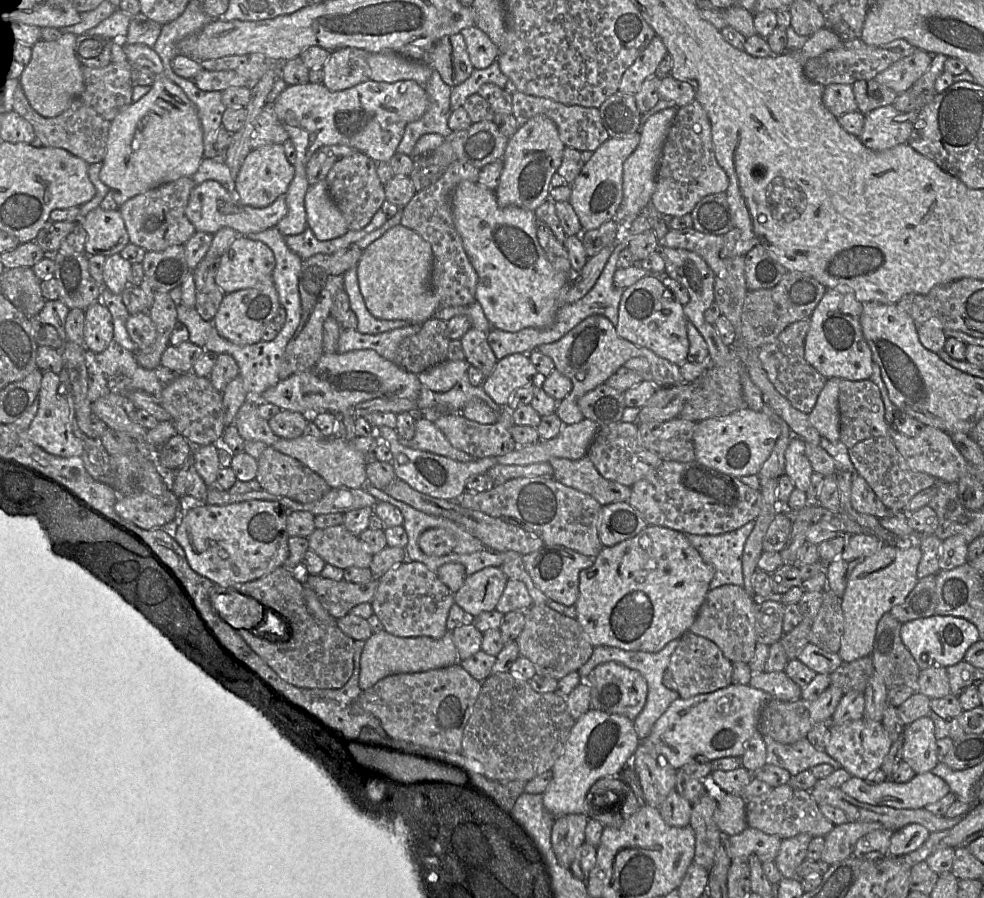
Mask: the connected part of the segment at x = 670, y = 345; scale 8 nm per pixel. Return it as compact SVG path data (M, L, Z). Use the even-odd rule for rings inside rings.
M649 275L624 290L616 332L619 337L648 348L657 356L680 367L687 362L689 352L687 323L683 306L663 285L660 276Z

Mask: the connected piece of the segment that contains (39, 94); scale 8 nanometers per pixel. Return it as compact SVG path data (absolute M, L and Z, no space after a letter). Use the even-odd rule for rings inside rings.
M65 33L58 40L41 40L32 47L32 59L19 82L30 106L42 117L54 118L67 110L85 88L82 64L74 52L76 38L75 34Z

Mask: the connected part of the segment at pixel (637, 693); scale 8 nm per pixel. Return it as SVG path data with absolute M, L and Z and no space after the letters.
M615 661L602 663L589 673L585 681L591 688L590 706L592 709L608 714L623 715L634 722L645 706L648 693L646 679L638 671L623 664Z

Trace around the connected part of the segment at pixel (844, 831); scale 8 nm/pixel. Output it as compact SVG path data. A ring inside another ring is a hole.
M847 822L835 825L824 836L825 845L819 861L829 866L843 861L852 855L855 844L861 837L882 830L885 828L879 822Z

